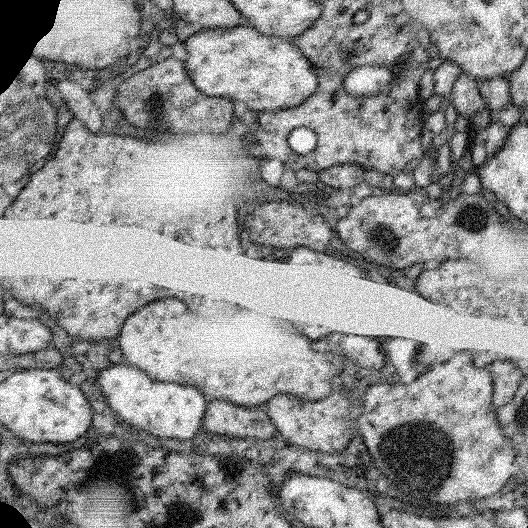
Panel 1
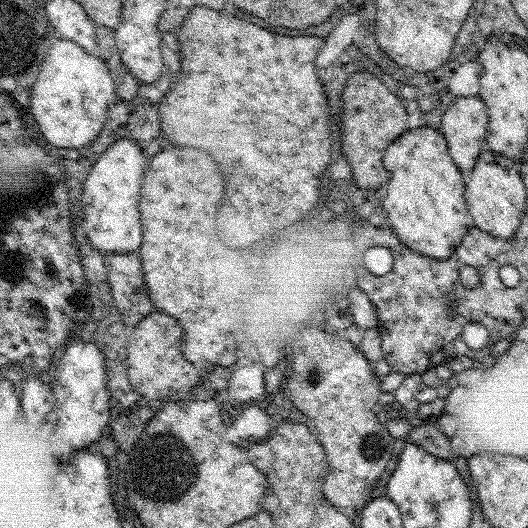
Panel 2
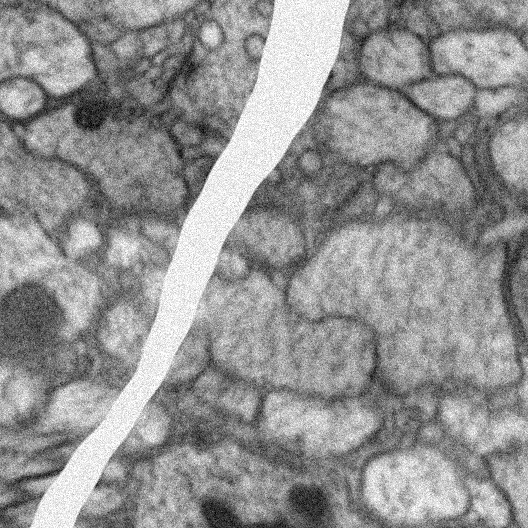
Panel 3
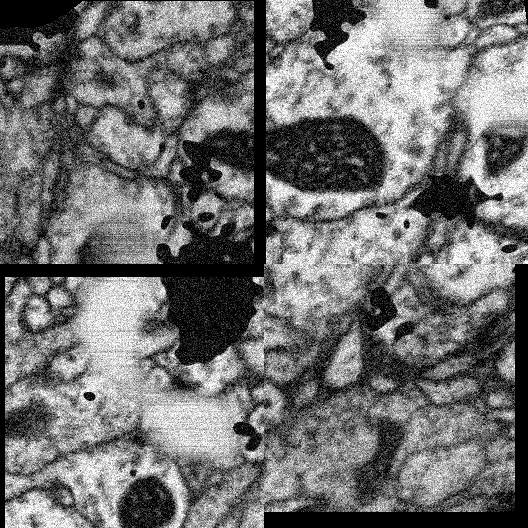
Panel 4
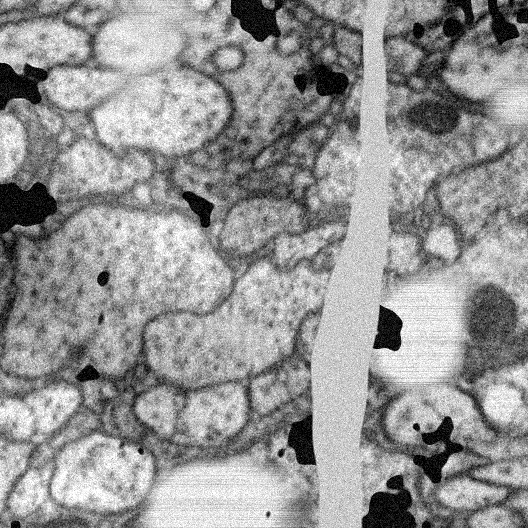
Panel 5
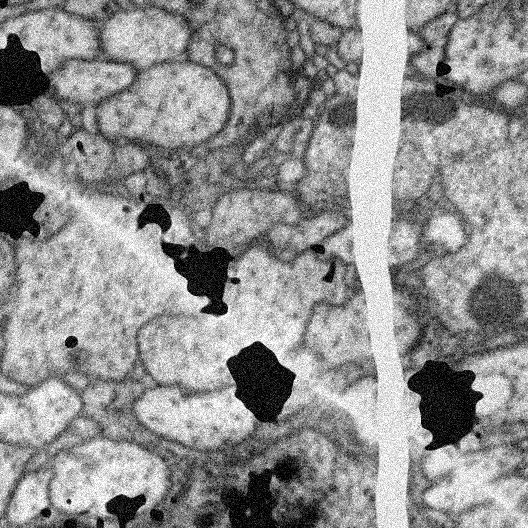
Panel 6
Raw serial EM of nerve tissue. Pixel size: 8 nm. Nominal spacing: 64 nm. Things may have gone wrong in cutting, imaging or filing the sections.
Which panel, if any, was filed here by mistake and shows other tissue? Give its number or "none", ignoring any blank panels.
4

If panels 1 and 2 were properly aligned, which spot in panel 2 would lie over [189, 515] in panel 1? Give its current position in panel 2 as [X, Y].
[14, 276]

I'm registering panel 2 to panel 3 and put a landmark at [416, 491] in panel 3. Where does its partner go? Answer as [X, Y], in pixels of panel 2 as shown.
[72, 92]

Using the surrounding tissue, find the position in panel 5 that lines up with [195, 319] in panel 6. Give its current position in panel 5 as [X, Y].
[197, 313]

